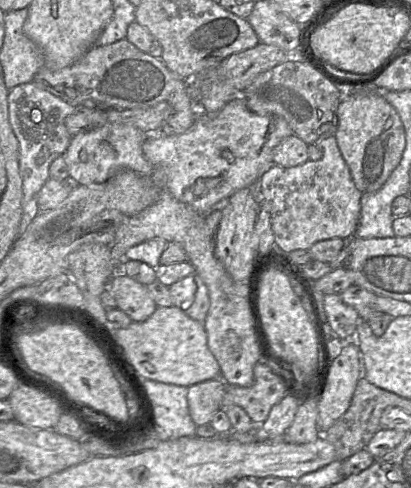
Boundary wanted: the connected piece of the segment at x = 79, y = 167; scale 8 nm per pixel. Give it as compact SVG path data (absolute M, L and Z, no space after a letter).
M108 123L100 128L72 136L64 153L69 179L75 185L101 184L123 169L145 176L151 175L153 167L142 152L145 138L145 134L139 129L119 123Z

